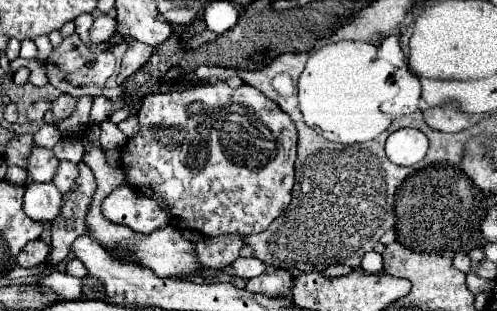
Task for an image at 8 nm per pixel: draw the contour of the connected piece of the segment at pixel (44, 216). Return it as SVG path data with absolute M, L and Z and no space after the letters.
M33 182L25 186L23 212L37 222L51 222L61 212L61 192L53 182Z

